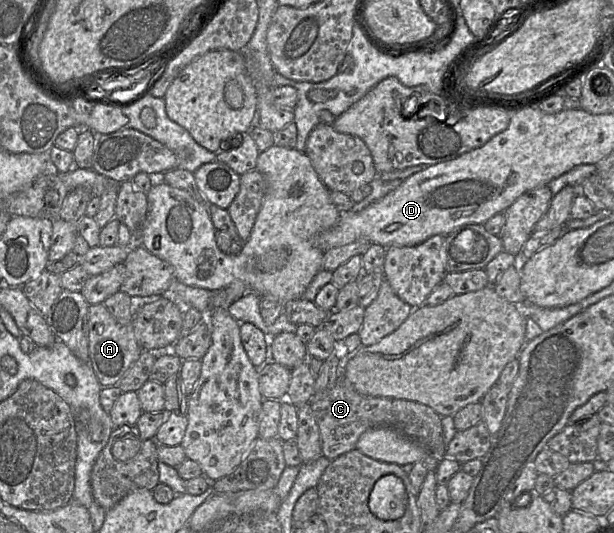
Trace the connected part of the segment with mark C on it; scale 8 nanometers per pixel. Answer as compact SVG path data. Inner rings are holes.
M344 363L334 386L326 391L316 391L310 399L309 404L312 407L320 429L322 455L329 460L334 460L340 455L353 450L356 448L357 441L364 432L381 426L388 426L399 430L410 439L422 445L429 453L439 454L440 456L445 455L447 446L444 444L442 416L431 407L419 402L407 399L372 397L358 393L344 376Z

